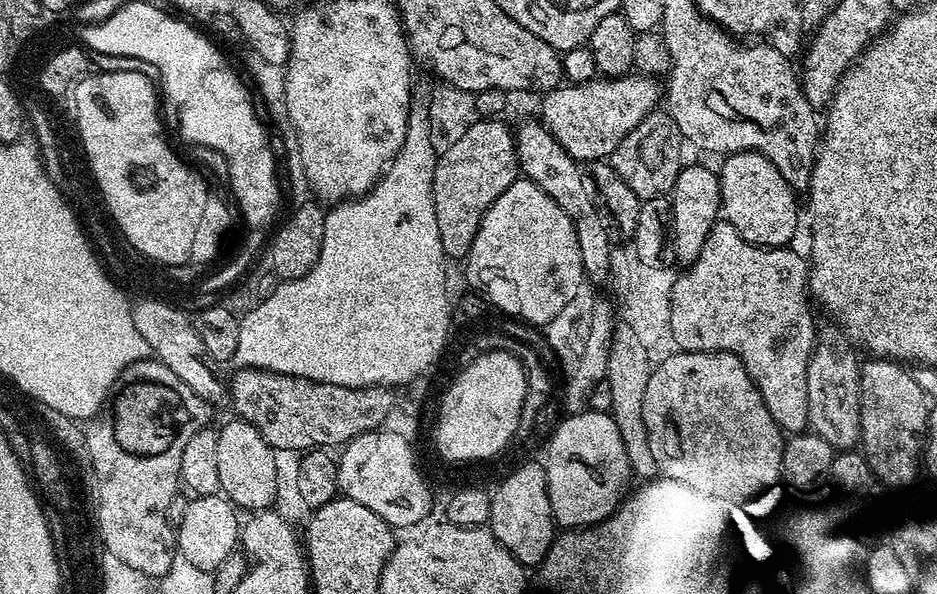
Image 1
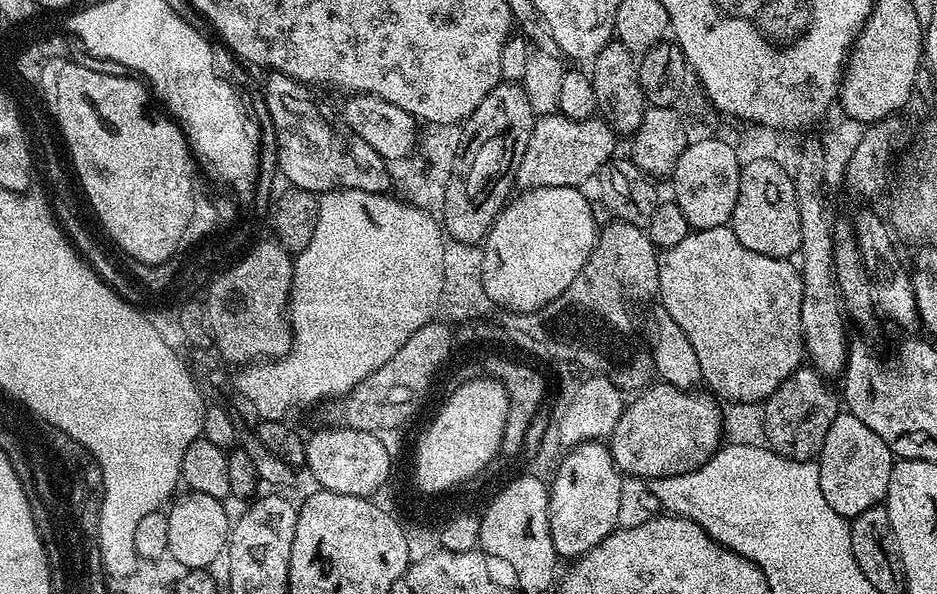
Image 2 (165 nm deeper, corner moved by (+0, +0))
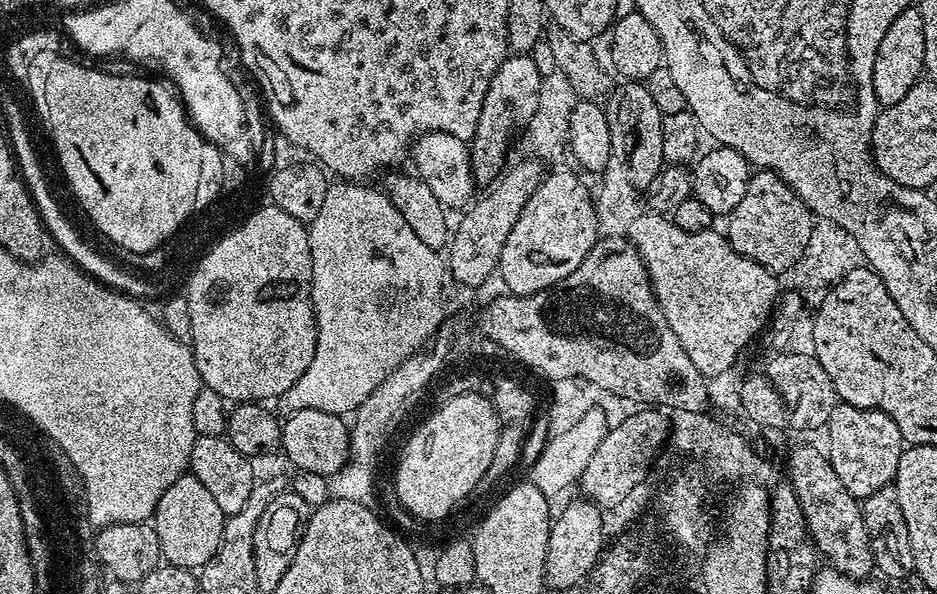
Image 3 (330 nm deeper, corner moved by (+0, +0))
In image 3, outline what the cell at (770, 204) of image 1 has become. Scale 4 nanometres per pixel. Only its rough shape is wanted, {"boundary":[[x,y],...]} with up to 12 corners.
{"boundary":[[756,170],[727,213],[738,254],[787,273],[814,213],[777,172]]}

